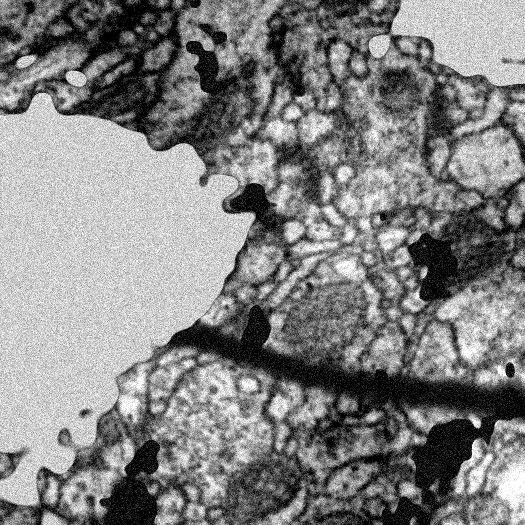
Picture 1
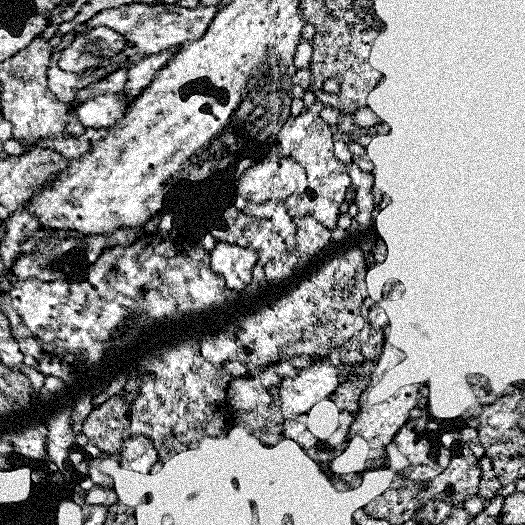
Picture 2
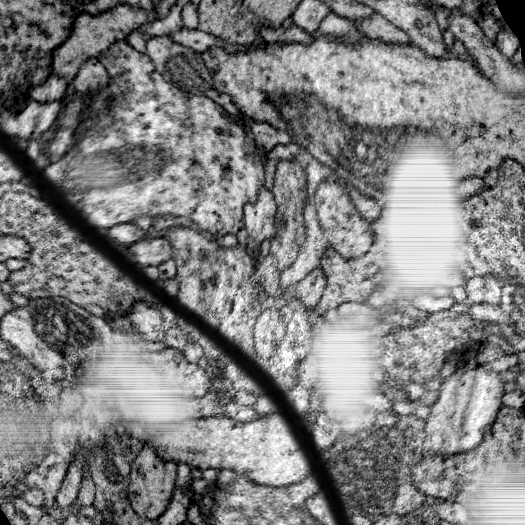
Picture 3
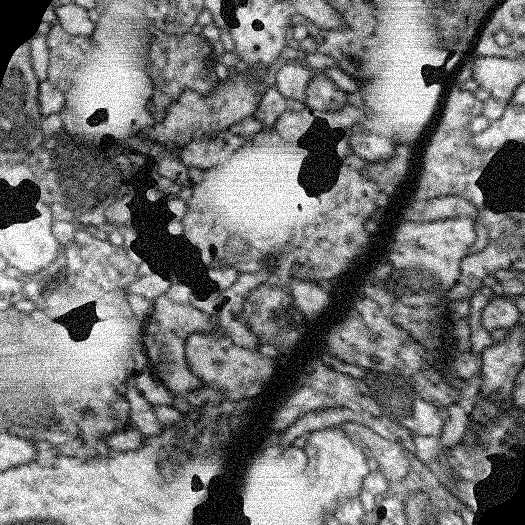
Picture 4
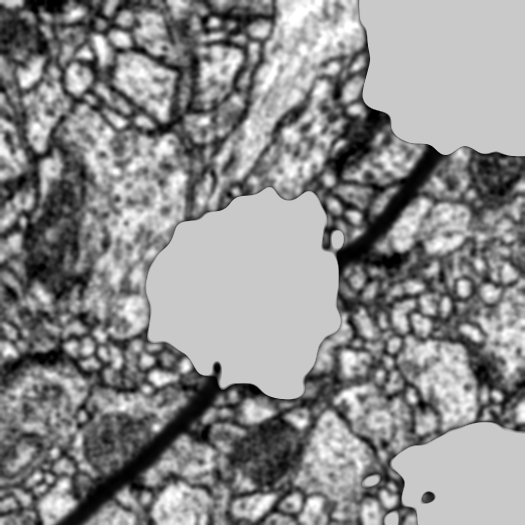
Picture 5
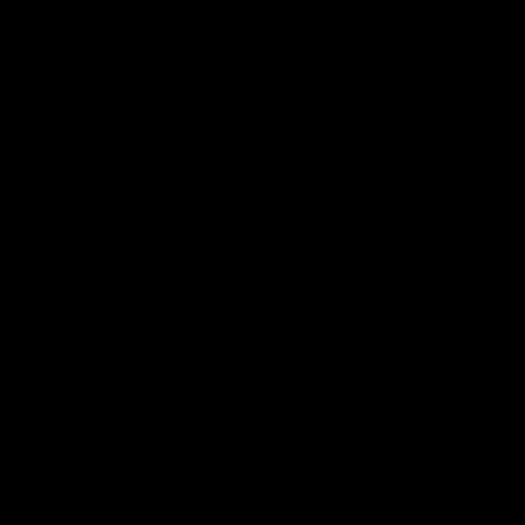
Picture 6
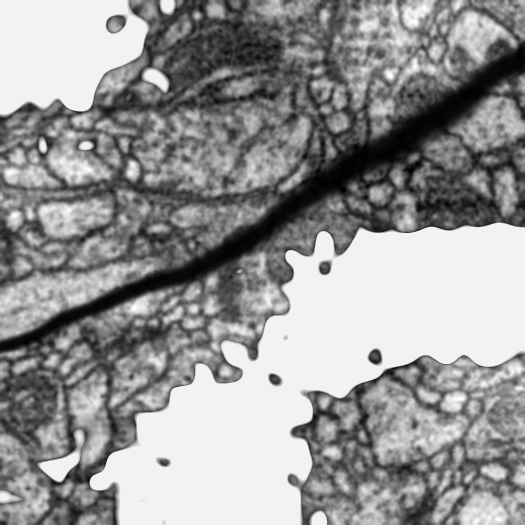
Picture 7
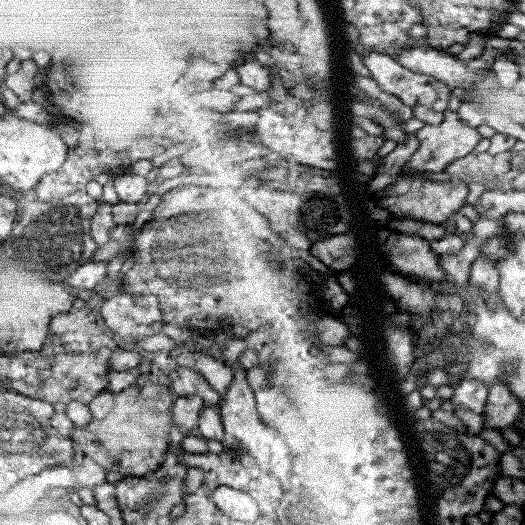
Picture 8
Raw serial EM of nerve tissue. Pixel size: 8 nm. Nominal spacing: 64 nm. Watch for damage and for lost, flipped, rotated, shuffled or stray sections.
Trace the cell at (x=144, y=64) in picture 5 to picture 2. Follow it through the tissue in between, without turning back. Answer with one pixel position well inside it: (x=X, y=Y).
(x=36, y=115)

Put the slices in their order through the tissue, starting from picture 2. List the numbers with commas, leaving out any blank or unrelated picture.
2, 3, 4, 1, 8, 7, 5

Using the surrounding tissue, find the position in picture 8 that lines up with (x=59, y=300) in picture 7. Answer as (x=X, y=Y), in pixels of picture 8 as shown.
(x=439, y=306)

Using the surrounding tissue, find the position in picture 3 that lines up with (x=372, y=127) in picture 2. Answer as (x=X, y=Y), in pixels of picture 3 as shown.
(x=446, y=291)

